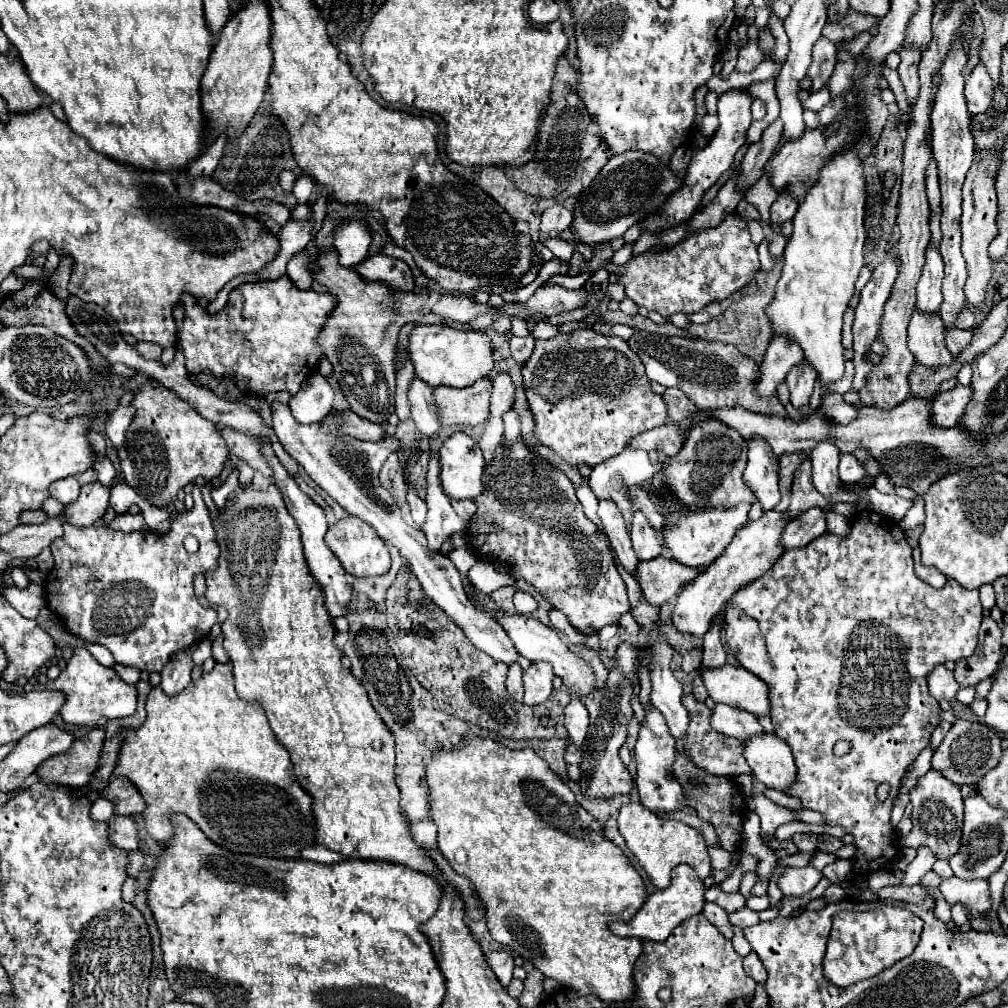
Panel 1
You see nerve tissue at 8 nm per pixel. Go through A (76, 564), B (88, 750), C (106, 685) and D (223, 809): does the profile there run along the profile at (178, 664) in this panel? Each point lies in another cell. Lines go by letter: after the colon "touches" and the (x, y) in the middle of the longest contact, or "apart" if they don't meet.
A: touches (172, 657)
B: apart
C: apart
D: touches (173, 694)

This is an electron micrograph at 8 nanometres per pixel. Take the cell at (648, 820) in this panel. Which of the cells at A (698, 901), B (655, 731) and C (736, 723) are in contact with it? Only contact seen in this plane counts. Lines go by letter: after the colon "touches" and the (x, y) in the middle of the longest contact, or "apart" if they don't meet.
A: touches (676, 866)
B: touches (645, 807)
C: apart

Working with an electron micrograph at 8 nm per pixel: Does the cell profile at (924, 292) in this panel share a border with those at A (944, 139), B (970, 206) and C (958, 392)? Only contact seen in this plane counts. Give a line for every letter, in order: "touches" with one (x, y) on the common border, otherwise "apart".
A: touches (942, 278)
B: apart
C: apart

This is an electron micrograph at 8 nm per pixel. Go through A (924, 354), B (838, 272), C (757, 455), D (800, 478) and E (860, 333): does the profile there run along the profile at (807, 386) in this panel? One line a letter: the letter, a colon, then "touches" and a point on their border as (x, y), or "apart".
A: apart
B: touches (811, 366)
C: apart
D: apart
E: apart

